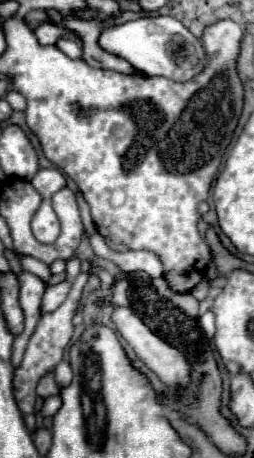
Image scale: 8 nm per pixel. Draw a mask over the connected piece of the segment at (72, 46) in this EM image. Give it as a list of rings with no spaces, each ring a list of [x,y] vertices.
[[[60,37],[56,41],[56,47],[60,47],[70,59],[78,59],[82,55],[82,49],[80,49],[80,43],[76,39],[70,39],[70,37]]]

